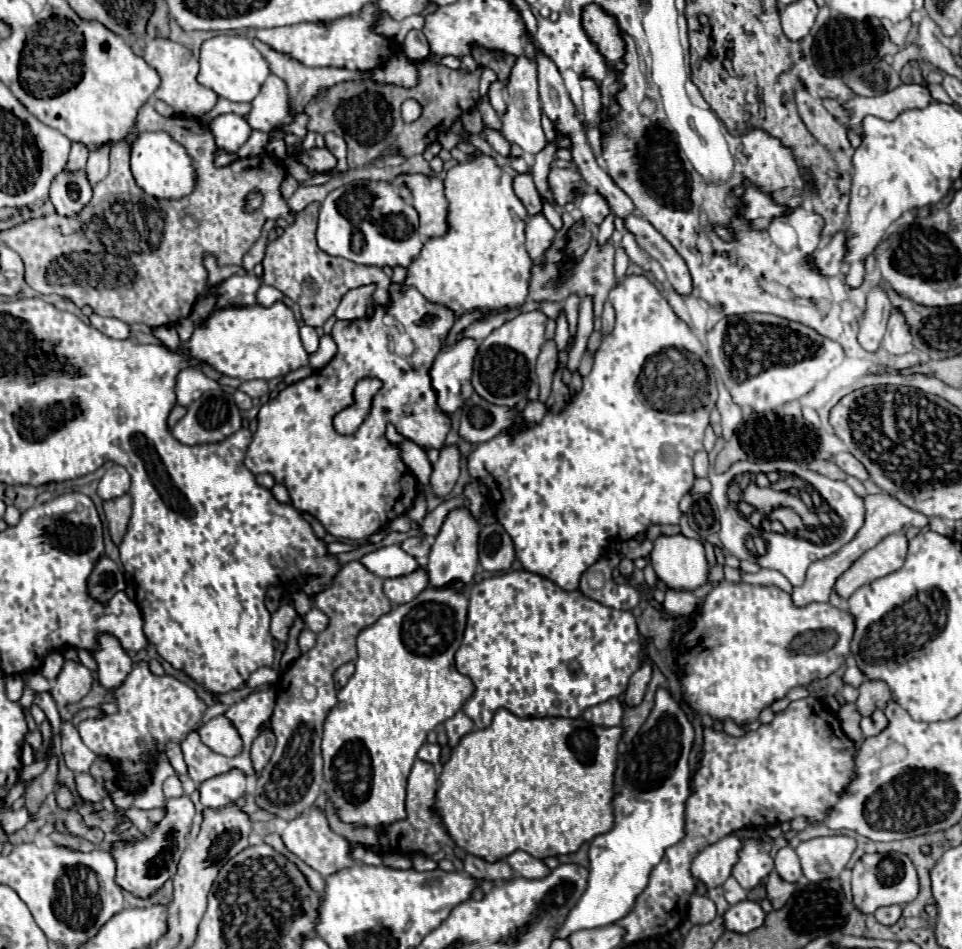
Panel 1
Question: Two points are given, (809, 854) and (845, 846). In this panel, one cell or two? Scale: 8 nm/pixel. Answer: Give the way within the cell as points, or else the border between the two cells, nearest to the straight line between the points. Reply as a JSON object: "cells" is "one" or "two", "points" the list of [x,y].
{"cells":"one","points":[[827,850]]}

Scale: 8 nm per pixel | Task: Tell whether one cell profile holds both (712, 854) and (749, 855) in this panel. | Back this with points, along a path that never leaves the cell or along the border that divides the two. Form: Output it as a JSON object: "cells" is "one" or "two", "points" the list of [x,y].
{"cells":"two","points":[[731,876],[733,865],[737,863],[738,852],[741,850],[742,841],[740,840],[740,838]]}

